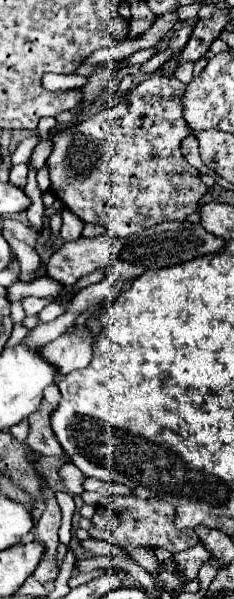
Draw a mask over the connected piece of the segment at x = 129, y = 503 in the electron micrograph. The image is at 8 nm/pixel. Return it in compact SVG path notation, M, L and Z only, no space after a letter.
M113 496L107 500L107 512L105 506L97 506L97 514L93 516L95 526L89 530L93 538L107 540L111 544L135 544L135 546L163 546L171 548L171 542L197 542L195 530L177 530L173 524L175 508L159 498L141 500L137 496Z

